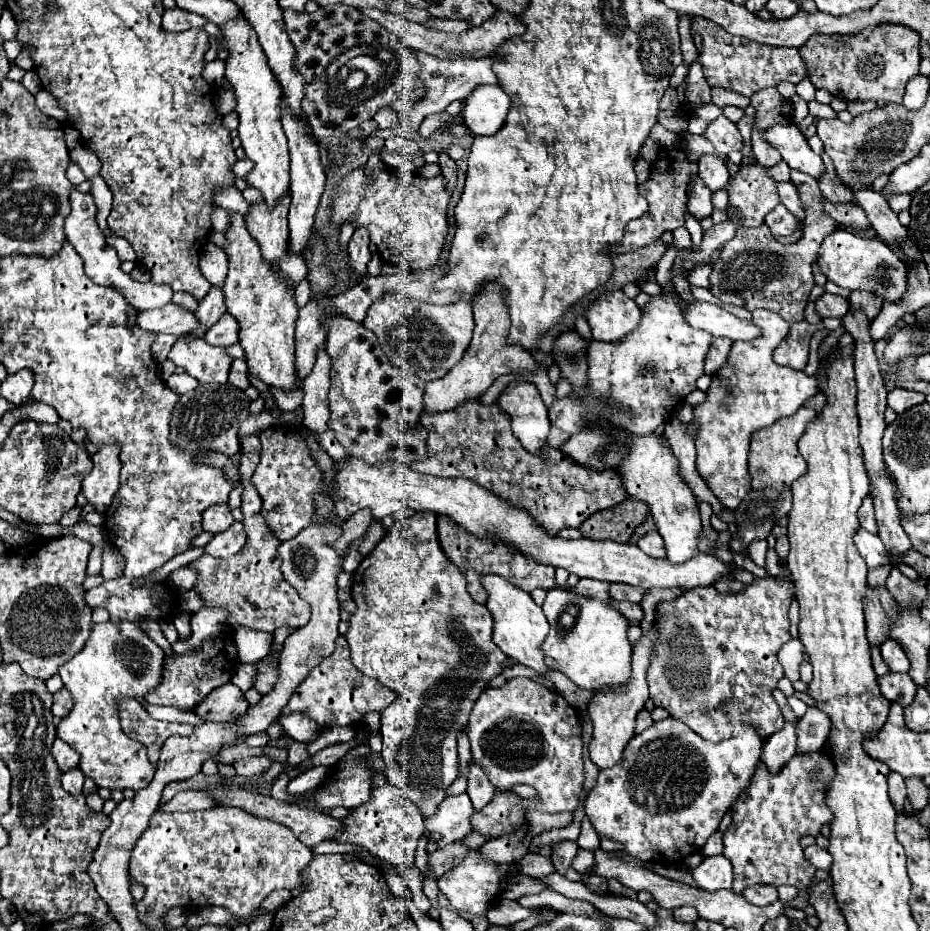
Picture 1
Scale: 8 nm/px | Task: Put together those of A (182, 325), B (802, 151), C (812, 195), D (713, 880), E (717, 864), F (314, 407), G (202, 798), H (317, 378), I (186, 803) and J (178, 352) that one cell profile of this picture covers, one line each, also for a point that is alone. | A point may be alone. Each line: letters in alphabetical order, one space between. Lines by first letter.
A
B
C
D E
F H
G I
J

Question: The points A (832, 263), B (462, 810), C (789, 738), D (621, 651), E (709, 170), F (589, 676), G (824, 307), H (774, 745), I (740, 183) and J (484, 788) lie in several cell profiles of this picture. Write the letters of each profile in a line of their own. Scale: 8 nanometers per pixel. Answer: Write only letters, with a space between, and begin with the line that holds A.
A
B
C H
D F
E
G
I
J

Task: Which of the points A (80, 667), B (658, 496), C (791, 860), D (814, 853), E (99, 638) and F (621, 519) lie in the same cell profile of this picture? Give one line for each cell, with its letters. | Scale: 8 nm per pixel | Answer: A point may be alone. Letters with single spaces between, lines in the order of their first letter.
A E
B
C
D
F

